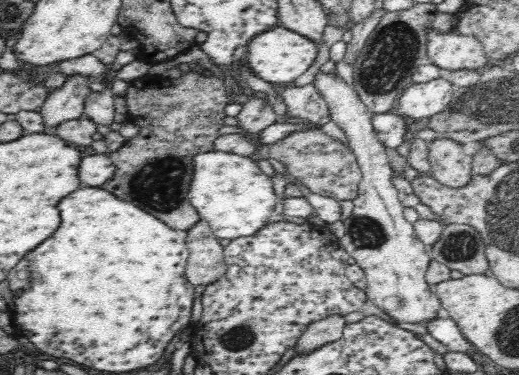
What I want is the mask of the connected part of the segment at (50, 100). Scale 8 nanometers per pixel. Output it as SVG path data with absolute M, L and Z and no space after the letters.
M82 75L68 76L60 89L49 93L41 109L46 132L52 132L64 121L82 117L86 96L92 91L87 83L90 78Z

